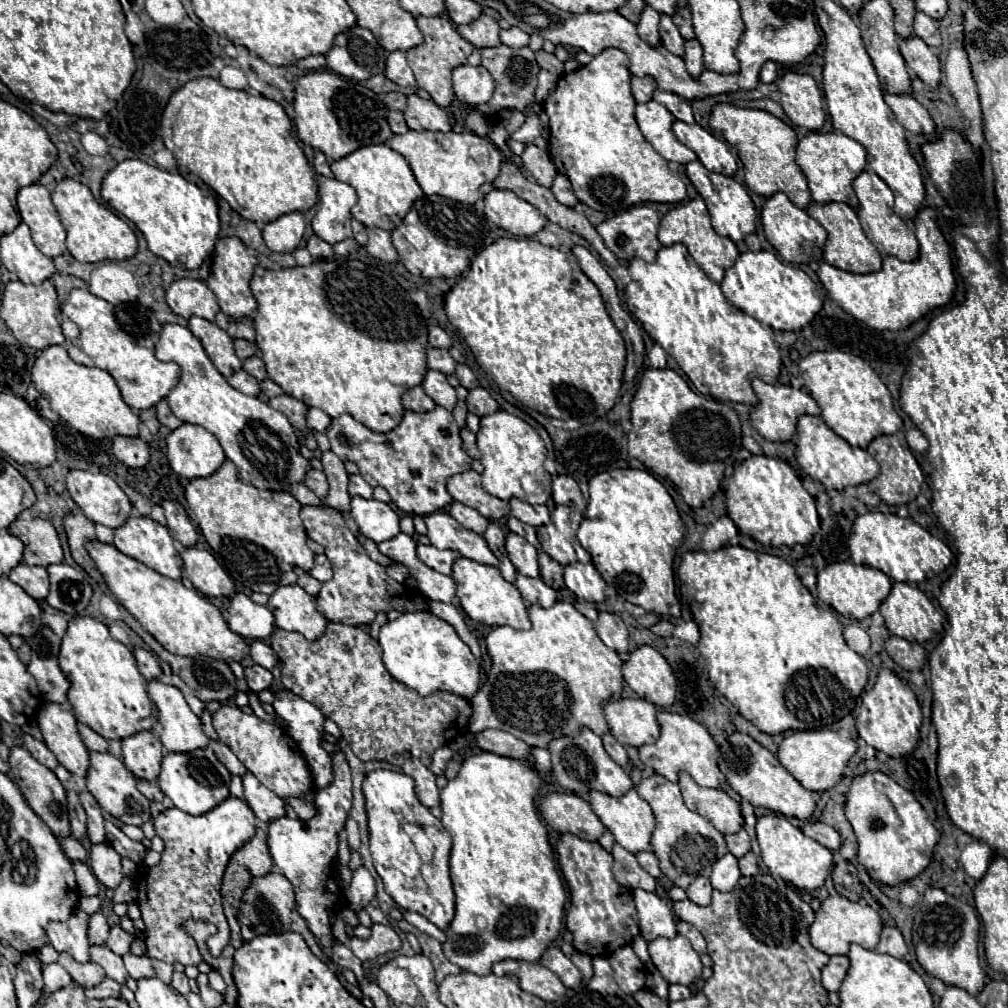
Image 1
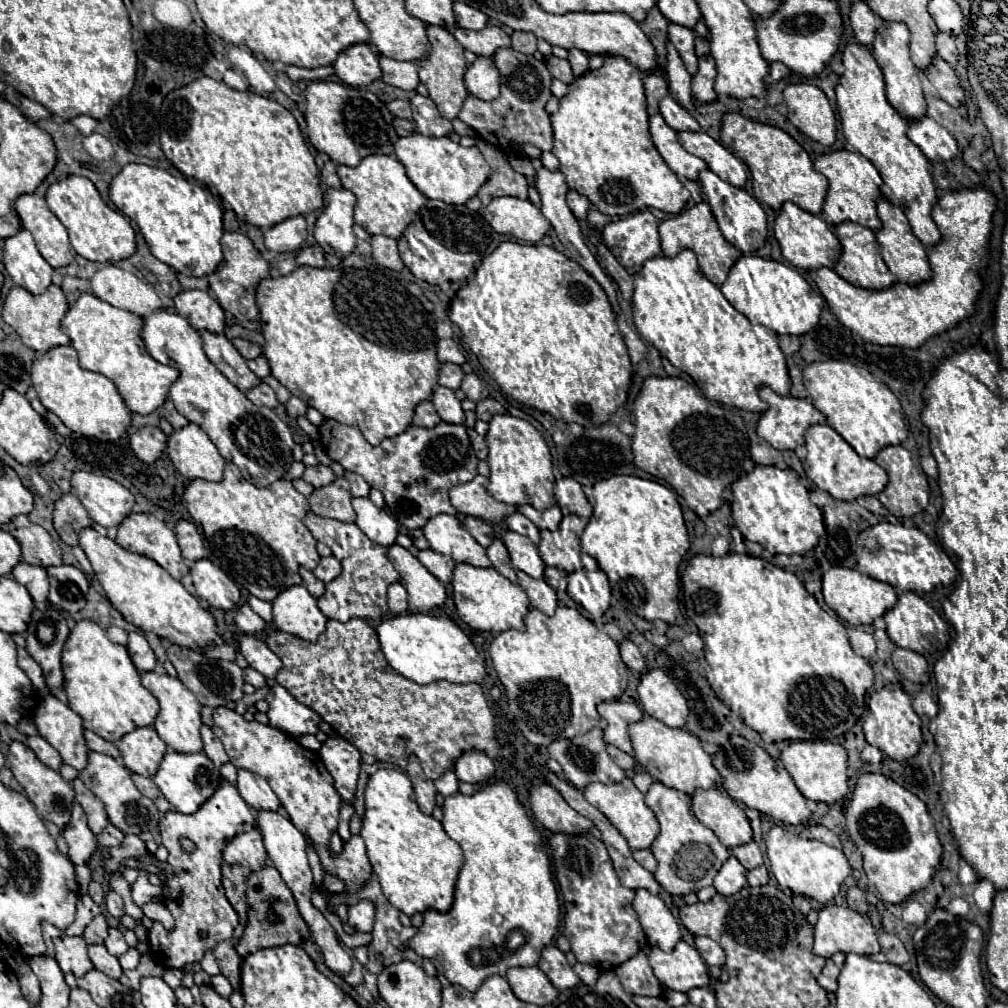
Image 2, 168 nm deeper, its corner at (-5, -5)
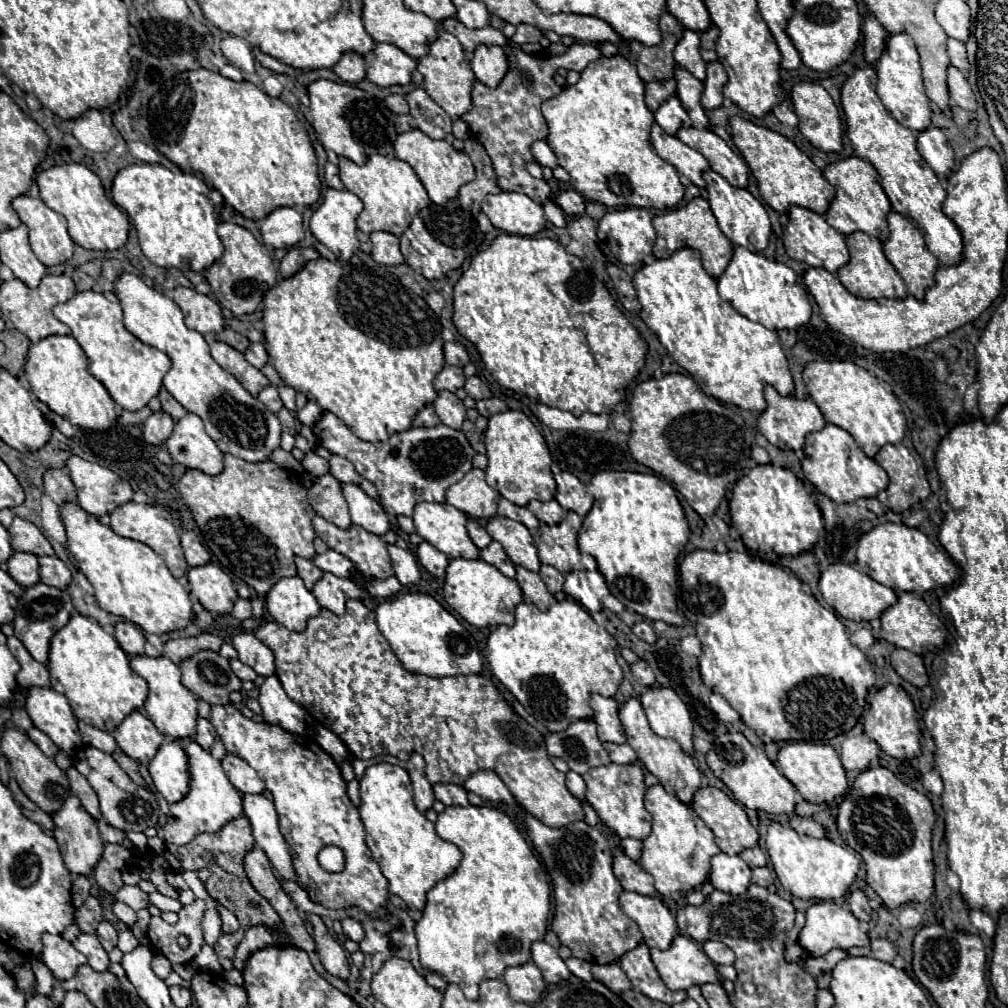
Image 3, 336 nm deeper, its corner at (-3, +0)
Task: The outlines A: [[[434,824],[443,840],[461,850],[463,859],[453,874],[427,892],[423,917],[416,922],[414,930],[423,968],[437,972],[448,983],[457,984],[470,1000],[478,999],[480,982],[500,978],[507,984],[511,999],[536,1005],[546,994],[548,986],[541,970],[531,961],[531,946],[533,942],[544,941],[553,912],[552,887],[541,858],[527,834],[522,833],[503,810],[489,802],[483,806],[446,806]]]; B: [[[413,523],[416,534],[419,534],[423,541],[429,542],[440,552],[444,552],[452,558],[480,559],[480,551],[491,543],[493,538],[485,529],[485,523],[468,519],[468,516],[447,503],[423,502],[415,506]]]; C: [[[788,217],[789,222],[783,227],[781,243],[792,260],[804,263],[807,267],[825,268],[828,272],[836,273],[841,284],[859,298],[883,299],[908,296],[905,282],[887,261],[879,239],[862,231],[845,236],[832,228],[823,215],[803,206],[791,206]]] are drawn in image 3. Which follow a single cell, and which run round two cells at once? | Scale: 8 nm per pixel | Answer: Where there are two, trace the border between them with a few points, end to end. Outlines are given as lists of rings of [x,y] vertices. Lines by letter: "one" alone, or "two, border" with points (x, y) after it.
A: two, border (530, 960), (520, 965), (508, 967), (503, 972), (502, 978)
B: two, border (468, 519), (465, 525), (467, 533), (480, 550)
C: two, border (845, 236), (844, 242), (849, 259), (836, 273)

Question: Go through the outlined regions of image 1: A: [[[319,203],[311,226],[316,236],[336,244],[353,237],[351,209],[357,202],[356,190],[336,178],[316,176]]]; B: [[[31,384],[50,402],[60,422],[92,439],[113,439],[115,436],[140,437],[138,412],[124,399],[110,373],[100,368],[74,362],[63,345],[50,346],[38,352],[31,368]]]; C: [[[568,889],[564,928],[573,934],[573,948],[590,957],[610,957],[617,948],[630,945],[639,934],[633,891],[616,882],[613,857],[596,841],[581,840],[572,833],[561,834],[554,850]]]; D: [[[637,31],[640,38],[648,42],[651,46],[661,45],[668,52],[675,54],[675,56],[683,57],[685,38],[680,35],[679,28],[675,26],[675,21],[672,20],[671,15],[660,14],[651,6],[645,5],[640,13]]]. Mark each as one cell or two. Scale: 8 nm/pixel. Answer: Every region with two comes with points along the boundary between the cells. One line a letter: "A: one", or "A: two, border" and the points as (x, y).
A: one
B: one
C: one
D: two, border (661, 14), (658, 22), (661, 44)

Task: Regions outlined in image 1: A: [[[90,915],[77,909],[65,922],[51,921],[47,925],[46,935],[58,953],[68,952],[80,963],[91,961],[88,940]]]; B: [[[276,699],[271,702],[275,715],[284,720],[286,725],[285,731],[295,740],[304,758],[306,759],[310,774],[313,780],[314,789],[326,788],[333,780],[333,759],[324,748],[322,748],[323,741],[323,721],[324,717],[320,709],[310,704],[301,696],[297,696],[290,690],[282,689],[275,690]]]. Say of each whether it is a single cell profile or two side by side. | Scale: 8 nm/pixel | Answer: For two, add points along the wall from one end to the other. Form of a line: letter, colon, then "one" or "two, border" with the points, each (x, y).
A: one
B: one

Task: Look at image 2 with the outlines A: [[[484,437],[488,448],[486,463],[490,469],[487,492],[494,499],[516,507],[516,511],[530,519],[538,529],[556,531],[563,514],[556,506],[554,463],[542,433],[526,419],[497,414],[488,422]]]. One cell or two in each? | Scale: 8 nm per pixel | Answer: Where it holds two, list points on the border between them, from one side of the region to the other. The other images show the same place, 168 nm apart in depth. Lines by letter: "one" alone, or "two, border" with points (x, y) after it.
A: two, border (555, 506), (552, 505), (539, 510), (526, 503), (516, 508)

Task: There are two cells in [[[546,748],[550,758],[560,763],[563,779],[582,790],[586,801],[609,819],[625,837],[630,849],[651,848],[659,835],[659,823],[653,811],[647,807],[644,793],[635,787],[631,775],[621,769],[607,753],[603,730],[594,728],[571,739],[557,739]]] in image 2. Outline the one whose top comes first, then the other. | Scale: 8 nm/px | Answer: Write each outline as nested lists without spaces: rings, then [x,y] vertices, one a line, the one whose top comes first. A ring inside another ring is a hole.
[[[598,728],[591,729],[587,733],[582,733],[582,735],[577,735],[571,739],[557,739],[557,741],[553,741],[553,744],[549,744],[546,748],[549,751],[550,758],[560,763],[563,769],[563,779],[576,789],[583,790],[589,783],[593,782],[619,783],[628,775],[607,753],[603,730]]]
[[[627,775],[619,783],[606,784],[589,783],[582,790],[583,796],[589,804],[596,807],[609,819],[610,823],[625,837],[629,848],[632,850],[650,849],[653,841],[659,835],[659,823],[655,814],[647,807],[644,793],[635,787],[631,775]]]

